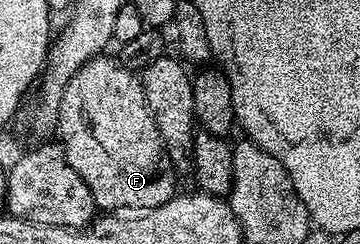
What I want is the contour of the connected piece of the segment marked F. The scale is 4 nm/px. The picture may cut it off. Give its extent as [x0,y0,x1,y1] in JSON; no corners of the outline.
[58,53,177,213]

